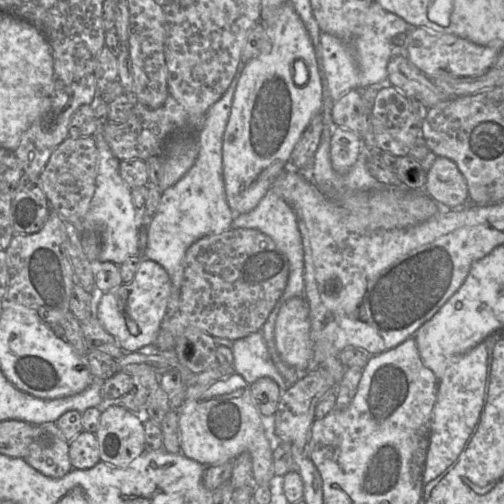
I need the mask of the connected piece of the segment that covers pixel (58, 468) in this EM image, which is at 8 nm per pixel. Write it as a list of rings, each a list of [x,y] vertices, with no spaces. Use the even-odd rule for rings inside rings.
[[[56,422],[35,425],[28,454],[24,460],[46,477],[61,479],[73,467],[69,457],[68,442],[56,426]]]

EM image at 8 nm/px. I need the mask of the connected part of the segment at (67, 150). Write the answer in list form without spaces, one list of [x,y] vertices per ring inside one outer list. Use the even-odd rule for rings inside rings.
[[[68,136],[51,154],[47,164],[39,175],[43,190],[51,209],[56,210],[64,220],[79,223],[86,215],[96,189],[98,171],[98,149],[93,136],[72,138]]]

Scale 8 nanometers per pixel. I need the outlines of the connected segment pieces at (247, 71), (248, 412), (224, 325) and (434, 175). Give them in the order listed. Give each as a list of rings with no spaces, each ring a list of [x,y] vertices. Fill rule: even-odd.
[[[292,4],[283,5],[266,28],[264,48],[247,62],[239,80],[231,114],[223,141],[223,176],[228,204],[235,214],[254,210],[275,180],[287,169],[291,153],[308,128],[313,117],[322,111],[324,95],[322,77],[314,45],[301,18]],[[301,59],[305,62],[309,77],[306,84],[299,86],[294,81],[293,64]]]
[[[236,372],[212,383],[197,399],[185,400],[179,414],[181,454],[203,466],[211,466],[233,461],[242,452],[248,452],[252,458],[252,479],[255,486],[271,485],[275,487],[275,503],[284,503],[282,499],[282,477],[276,477],[273,468],[273,453],[265,435],[261,415],[250,393],[250,385]]]
[[[232,227],[221,234],[203,237],[186,252],[179,309],[169,321],[163,319],[160,330],[167,329],[177,338],[188,327],[196,327],[212,337],[231,341],[259,332],[283,294],[288,278],[287,256],[269,236],[260,231]]]
[[[437,156],[426,175],[425,193],[442,208],[458,209],[469,202],[463,174],[450,159]]]

